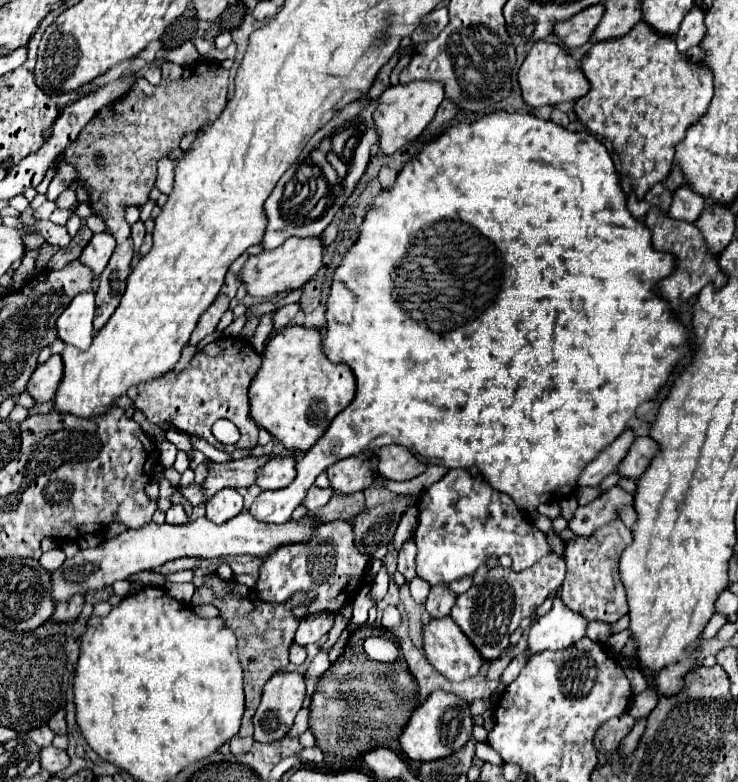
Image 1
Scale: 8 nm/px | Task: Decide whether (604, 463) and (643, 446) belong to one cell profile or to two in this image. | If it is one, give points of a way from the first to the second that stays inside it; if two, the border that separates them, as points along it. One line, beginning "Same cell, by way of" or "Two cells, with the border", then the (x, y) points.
Two cells, with the border (618, 472), (618, 467), (620, 466), (620, 463), (628, 454), (628, 451), (630, 450), (632, 443), (636, 440), (636, 437), (638, 435)

